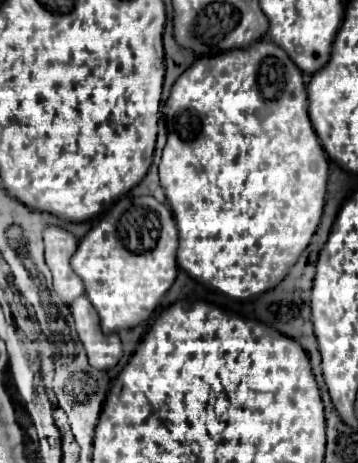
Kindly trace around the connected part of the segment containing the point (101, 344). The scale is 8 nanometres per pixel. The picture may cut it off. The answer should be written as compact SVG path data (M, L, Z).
M80 296L70 306L76 332L86 348L88 360L98 370L108 370L118 364L122 358L122 344L118 334L102 334L98 314L86 296Z

